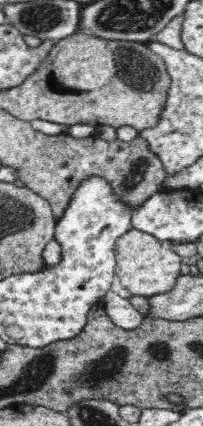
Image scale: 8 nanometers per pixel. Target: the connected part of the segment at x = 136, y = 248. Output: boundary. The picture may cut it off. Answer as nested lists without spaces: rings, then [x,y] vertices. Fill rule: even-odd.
[[[130,229],[128,233],[117,239],[116,247],[117,269],[115,276],[120,283],[130,291],[131,295],[152,297],[170,291],[178,277],[182,267],[182,258],[168,247],[167,243],[156,239],[153,235]]]

